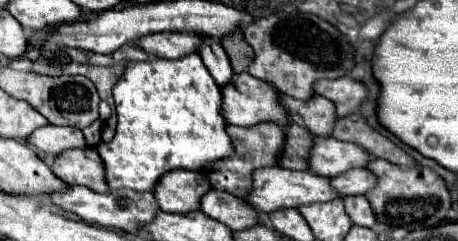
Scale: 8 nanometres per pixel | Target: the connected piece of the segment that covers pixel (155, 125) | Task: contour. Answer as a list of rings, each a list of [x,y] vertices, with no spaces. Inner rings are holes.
[[[188,54],[178,60],[150,58],[146,62],[128,64],[124,76],[120,76],[116,88],[112,88],[112,96],[118,108],[118,128],[110,142],[100,142],[96,146],[104,162],[104,176],[110,190],[118,190],[122,186],[148,192],[156,186],[160,176],[170,170],[200,170],[208,162],[232,156],[234,146],[226,134],[226,120],[220,114],[220,86],[212,80],[200,56]]]

